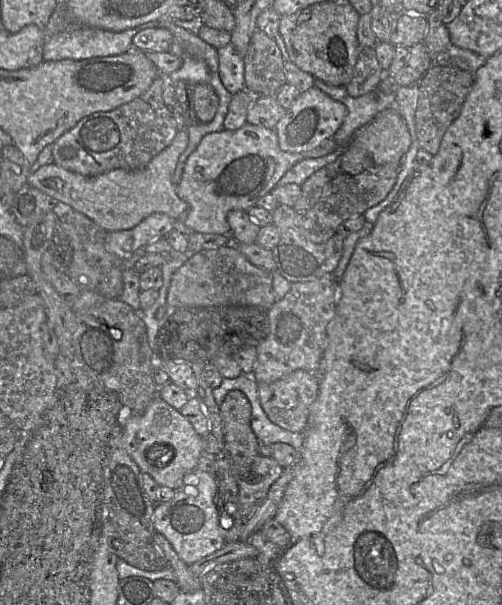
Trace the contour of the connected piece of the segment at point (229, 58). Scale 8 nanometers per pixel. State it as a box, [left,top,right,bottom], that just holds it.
[217,42,246,94]

